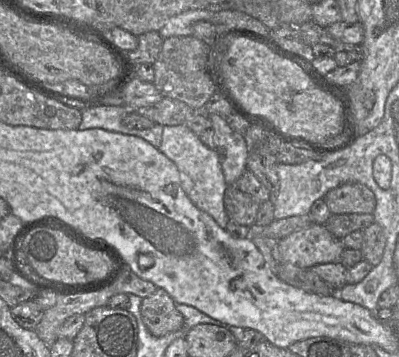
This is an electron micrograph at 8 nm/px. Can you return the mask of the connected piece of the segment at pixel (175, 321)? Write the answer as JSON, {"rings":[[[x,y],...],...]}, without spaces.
{"rings":[[[158,288],[153,295],[143,299],[141,315],[144,324],[155,337],[163,337],[169,333],[175,332],[182,328],[184,324],[184,317],[176,308],[175,301],[164,289],[160,288]]]}

